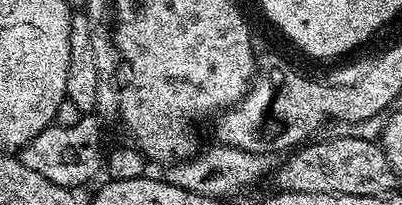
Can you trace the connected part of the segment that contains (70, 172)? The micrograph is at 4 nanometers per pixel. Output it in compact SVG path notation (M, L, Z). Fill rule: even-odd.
M83 116L73 128L61 128L57 125L49 125L33 140L26 142L18 150L17 156L25 168L32 172L38 172L45 176L45 180L53 180L53 184L61 184L68 188L83 186L90 178L95 178L105 166L105 146L99 143L100 119L95 116Z

